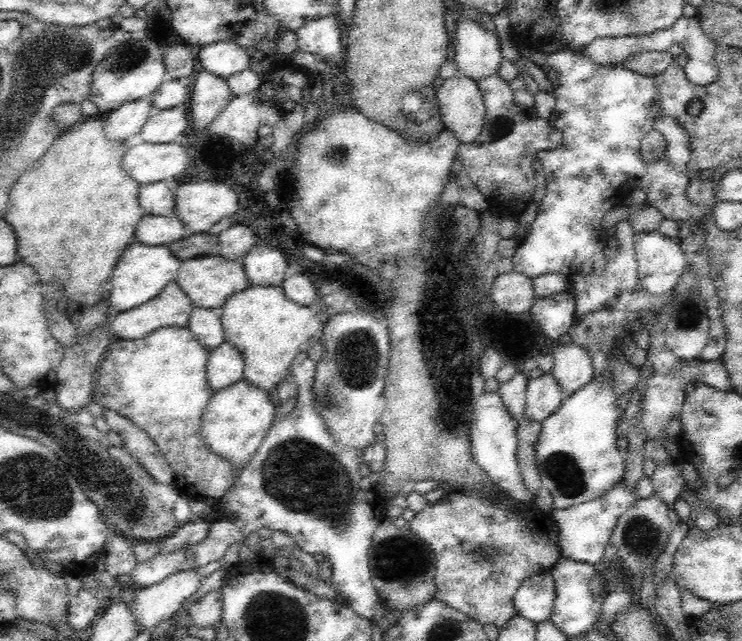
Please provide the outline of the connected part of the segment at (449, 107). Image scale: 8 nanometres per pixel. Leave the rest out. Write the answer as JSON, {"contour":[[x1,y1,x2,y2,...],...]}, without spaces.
{"contour":[[460,74,444,79,444,83,437,89,435,100,445,128,456,134,461,143,469,143,478,138,483,127,485,106,481,90,475,80]]}

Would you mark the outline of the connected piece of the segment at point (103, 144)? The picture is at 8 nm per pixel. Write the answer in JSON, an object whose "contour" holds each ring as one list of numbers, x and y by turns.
{"contour":[[86,120,86,122,80,122,74,128,70,128,68,132,58,135,52,146,34,163,20,175,20,178,16,180,16,183,9,192,9,201,3,212,3,217,6,222,13,228,17,238,17,258,24,264,29,264,36,270,37,275,40,277,42,283,52,284,56,280,62,282,64,289,62,296,67,301,78,302,79,306,96,304,96,302,104,298,103,288,114,266,118,260,120,260,120,254,124,252,124,248,128,248,128,245,132,245,136,242,136,225,140,222,140,218,144,216,145,212,139,203,139,188,140,184,136,183,128,176,121,167,121,160,123,159,126,145,124,142,116,142,110,140,103,131,104,121,102,120]]}

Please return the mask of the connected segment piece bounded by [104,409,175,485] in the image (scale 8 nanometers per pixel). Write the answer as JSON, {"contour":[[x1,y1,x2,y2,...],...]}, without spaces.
{"contour":[[109,409,104,410,104,418,108,427,120,435,124,442,123,448,137,458,144,470,156,482,174,485,172,467,166,461,164,453,158,449,156,442,142,428,136,426,126,416,121,416]]}

